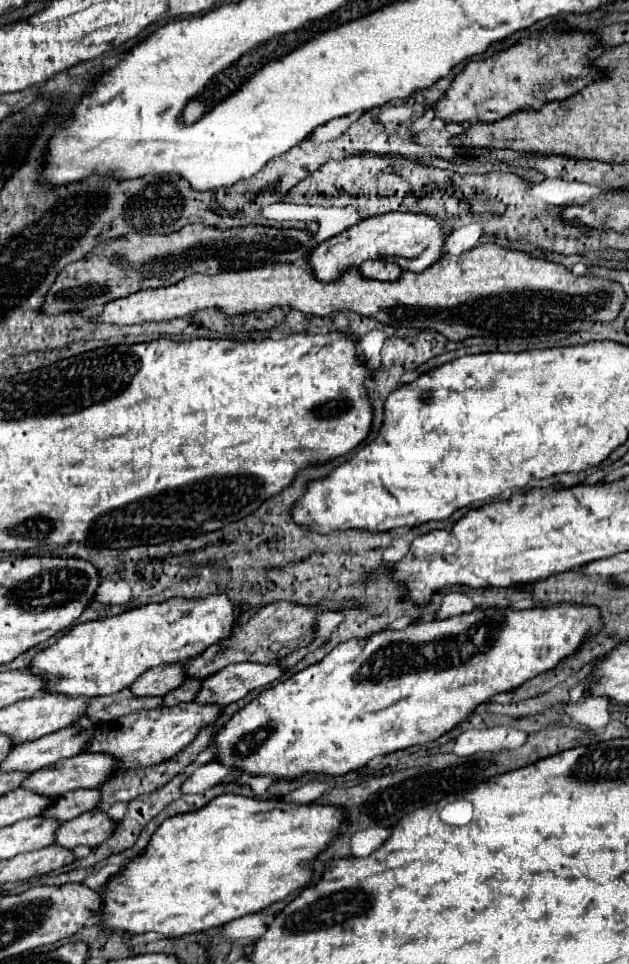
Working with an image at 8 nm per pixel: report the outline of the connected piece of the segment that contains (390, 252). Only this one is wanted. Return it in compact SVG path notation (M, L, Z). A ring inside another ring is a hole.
M390 212L366 218L366 222L360 222L358 226L352 226L350 230L344 230L342 234L326 242L320 242L318 250L314 250L314 254L310 256L310 264L316 278L320 278L322 282L332 282L344 272L344 268L358 268L362 262L376 258L392 260L402 270L422 272L444 256L446 238L448 234L444 232L442 222L434 216L414 212Z

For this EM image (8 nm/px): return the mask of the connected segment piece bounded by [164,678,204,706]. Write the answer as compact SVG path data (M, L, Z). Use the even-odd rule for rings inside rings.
M188 678L182 686L168 692L164 696L164 706L176 706L180 702L192 702L198 696L198 690L202 688L202 678Z

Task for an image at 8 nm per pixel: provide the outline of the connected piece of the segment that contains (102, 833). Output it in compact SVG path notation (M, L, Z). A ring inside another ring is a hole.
M92 810L88 814L64 822L56 834L56 844L66 848L76 848L76 846L96 848L102 842L106 842L110 834L114 834L116 826L118 826L116 818L112 818L102 810Z

